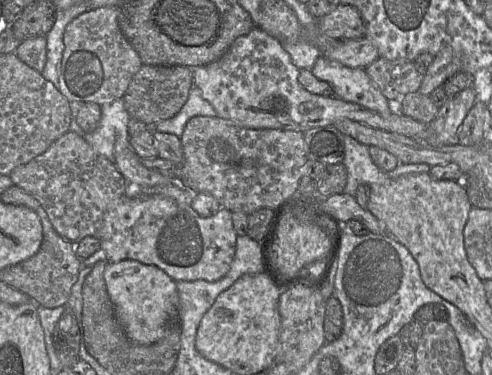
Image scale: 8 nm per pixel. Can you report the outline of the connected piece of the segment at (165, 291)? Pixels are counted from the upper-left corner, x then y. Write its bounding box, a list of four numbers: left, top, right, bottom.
[104,260,179,345]

